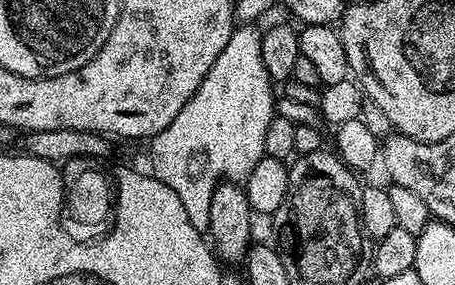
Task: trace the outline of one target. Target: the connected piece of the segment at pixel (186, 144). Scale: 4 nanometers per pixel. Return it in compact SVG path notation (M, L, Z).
M239 25L228 44L224 44L224 52L216 56L216 64L208 68L208 76L204 76L200 88L196 88L192 100L180 108L176 120L172 120L168 128L155 134L148 142L154 177L168 184L168 188L180 196L180 204L184 204L188 220L192 220L192 224L200 231L205 231L210 225L212 192L218 183L223 180L241 183L252 172L252 168L256 168L266 152L264 132L268 132L268 124L276 116L276 93L272 79L264 68L264 58L260 56L261 43L262 30L257 25Z

